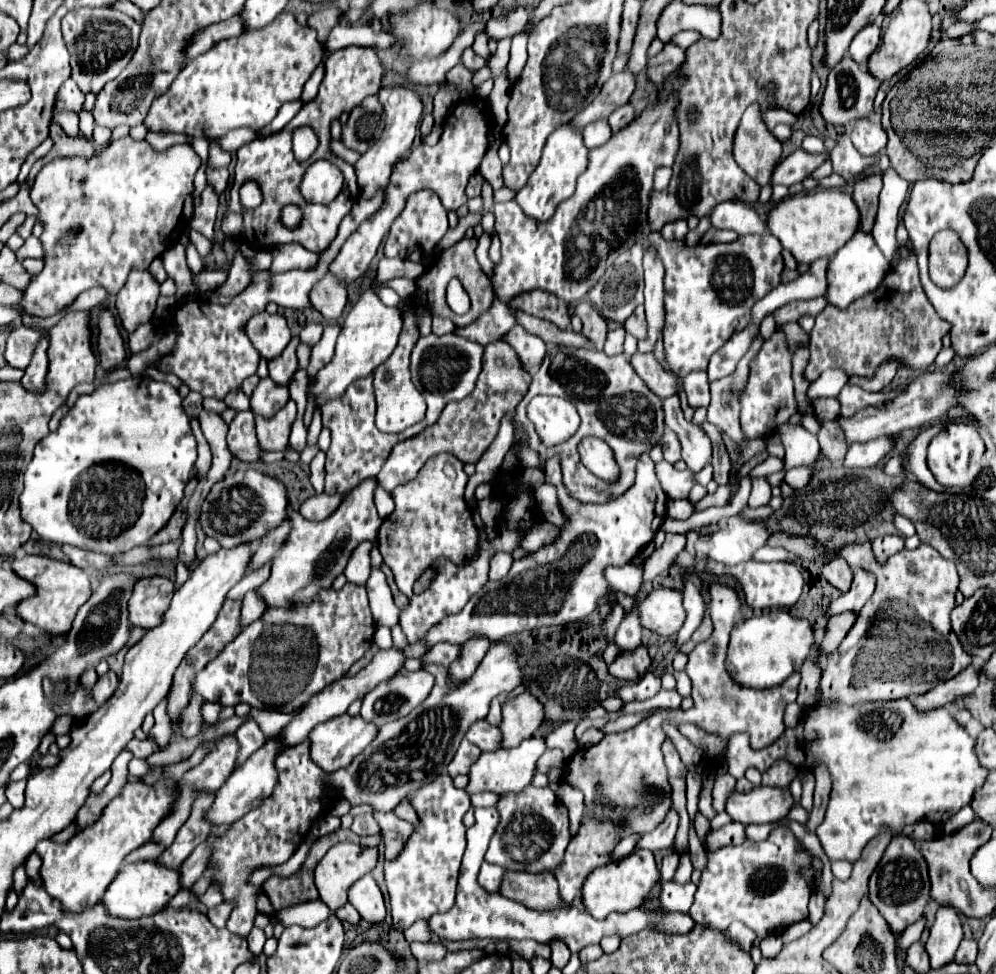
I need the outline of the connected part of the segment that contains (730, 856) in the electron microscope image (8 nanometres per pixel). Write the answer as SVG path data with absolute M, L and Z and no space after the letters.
M780 826L762 842L746 840L742 846L724 846L716 850L706 848L706 868L698 884L690 916L694 922L710 924L726 930L734 920L752 928L758 938L766 938L774 926L790 926L808 916L808 898L812 886L798 874L802 866L810 866L810 852L800 850L794 834Z

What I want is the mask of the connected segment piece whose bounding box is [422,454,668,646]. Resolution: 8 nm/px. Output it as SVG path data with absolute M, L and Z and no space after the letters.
M642 454L636 466L636 482L634 486L622 494L620 498L614 498L606 504L584 504L584 502L574 502L570 494L566 494L566 488L562 486L562 468L558 466L558 456L550 458L546 462L546 482L556 486L558 490L558 500L564 512L568 514L568 524L562 528L560 538L552 544L546 546L538 552L534 552L528 558L514 560L510 574L504 580L498 582L488 582L480 592L476 592L470 602L462 608L462 612L446 616L440 624L430 628L430 632L422 638L428 646L434 646L438 642L450 642L450 644L462 644L466 638L474 638L474 634L482 634L484 638L490 638L490 642L518 634L522 630L534 630L542 626L560 626L568 622L576 622L596 610L598 598L608 594L608 582L602 576L602 570L610 564L614 566L624 566L630 562L630 558L640 552L648 542L652 542L654 534L658 532L660 524L666 518L666 494L660 488L660 482L656 478L654 462L650 460L648 454Z

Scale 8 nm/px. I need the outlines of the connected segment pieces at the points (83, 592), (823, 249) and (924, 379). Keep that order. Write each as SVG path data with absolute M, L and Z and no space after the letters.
M26 554L12 558L10 568L20 578L26 578L36 588L34 596L22 600L16 606L16 614L24 622L30 622L30 624L34 624L34 626L38 626L42 630L48 630L50 634L66 634L66 632L70 632L70 626L72 626L72 620L74 620L78 608L90 598L90 592L92 592L90 580L84 574L84 570L80 570L80 568L76 568L72 564L66 564L66 562L54 560L54 558Z
M818 188L806 194L786 196L782 202L778 202L766 220L766 226L772 236L776 236L784 250L792 252L792 256L798 262L814 262L818 258L832 258L858 230L860 224L860 212L858 206L852 200L852 194L848 190L824 190Z
M924 370L918 374L916 380L910 382L910 386L906 386L904 394L900 394L892 404L886 404L882 408L866 408L848 420L838 418L848 444L866 442L866 440L884 435L897 437L898 432L902 432L902 430L928 426L928 424L936 422L950 408L954 408L954 390L946 390L946 382L950 382L950 378L952 378L952 374L942 372L942 370Z

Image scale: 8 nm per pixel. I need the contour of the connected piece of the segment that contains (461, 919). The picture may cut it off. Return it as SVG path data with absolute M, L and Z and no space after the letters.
M476 808L476 824L468 828L468 848L462 858L462 870L458 878L458 892L456 892L456 904L446 914L434 914L428 924L430 928L448 940L468 940L468 938L498 938L498 940L536 940L540 944L548 944L552 940L566 942L572 954L578 954L582 948L598 944L604 936L620 936L626 938L630 934L636 934L644 930L646 926L652 926L652 916L642 910L632 910L624 914L610 914L604 920L596 920L586 912L580 912L576 906L564 906L558 910L530 910L522 906L520 902L514 902L510 898L504 898L502 894L490 894L478 886L478 870L484 860L484 852L488 848L488 842L496 830L496 824L500 820L496 808Z

